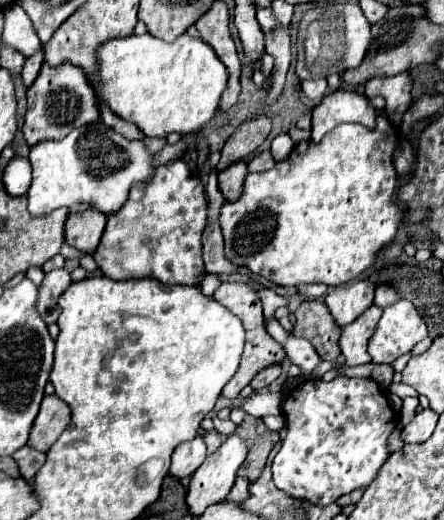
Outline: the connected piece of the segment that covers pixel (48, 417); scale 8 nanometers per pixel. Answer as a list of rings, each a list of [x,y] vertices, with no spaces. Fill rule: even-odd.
[[[44,396],[34,420],[28,446],[46,452],[70,424],[70,408],[56,396]]]

